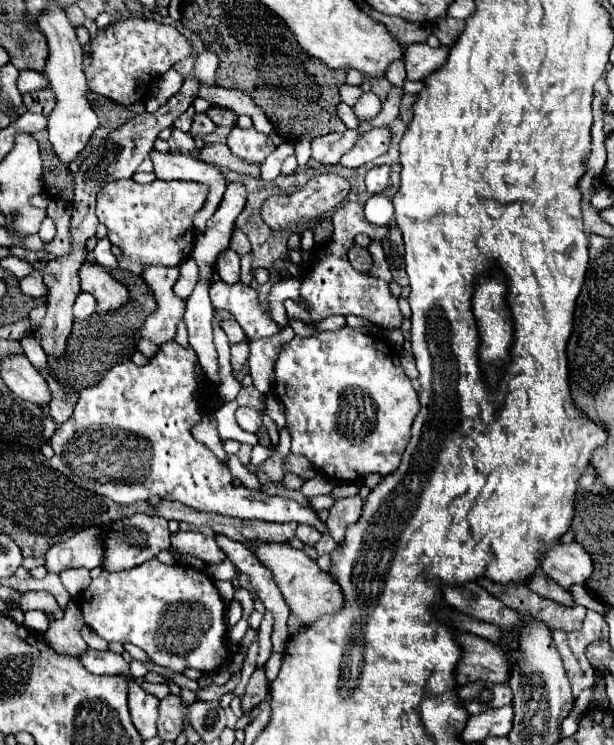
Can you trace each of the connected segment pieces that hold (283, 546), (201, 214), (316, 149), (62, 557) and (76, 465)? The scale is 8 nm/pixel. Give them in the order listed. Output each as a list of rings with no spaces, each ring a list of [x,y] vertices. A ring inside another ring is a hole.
[[[252,540],[250,550],[260,560],[260,564],[264,564],[272,572],[272,578],[282,598],[304,624],[318,620],[322,614],[334,614],[336,610],[342,608],[344,596],[340,592],[340,586],[330,578],[330,574],[320,572],[318,564],[304,550],[296,550],[288,542],[264,542],[264,540]]]
[[[152,150],[150,158],[154,162],[154,174],[160,180],[194,180],[194,182],[204,182],[210,186],[204,206],[194,216],[196,230],[204,232],[206,222],[216,212],[216,208],[224,196],[224,190],[226,190],[224,176],[214,166],[200,162],[196,158],[188,158],[188,156],[164,154],[164,152]]]
[[[346,130],[342,134],[326,134],[312,140],[312,158],[324,164],[338,164],[344,152],[352,150],[358,138],[358,130]]]
[[[90,526],[72,538],[54,544],[46,552],[46,570],[60,574],[68,568],[96,568],[104,562],[104,538],[108,526]]]
[[[174,340],[162,344],[146,366],[136,366],[132,360],[118,362],[104,374],[104,380],[80,392],[72,416],[58,426],[50,440],[54,448],[50,466],[78,486],[108,496],[118,504],[134,504],[150,500],[150,496],[160,496],[164,500],[178,500],[200,512],[244,520],[298,522],[326,532],[326,524],[320,522],[312,508],[288,498],[266,496],[260,490],[234,486],[228,466],[220,464],[192,436],[192,428],[216,404],[214,390],[198,388],[200,376],[204,378],[204,370],[192,346],[184,348]]]

